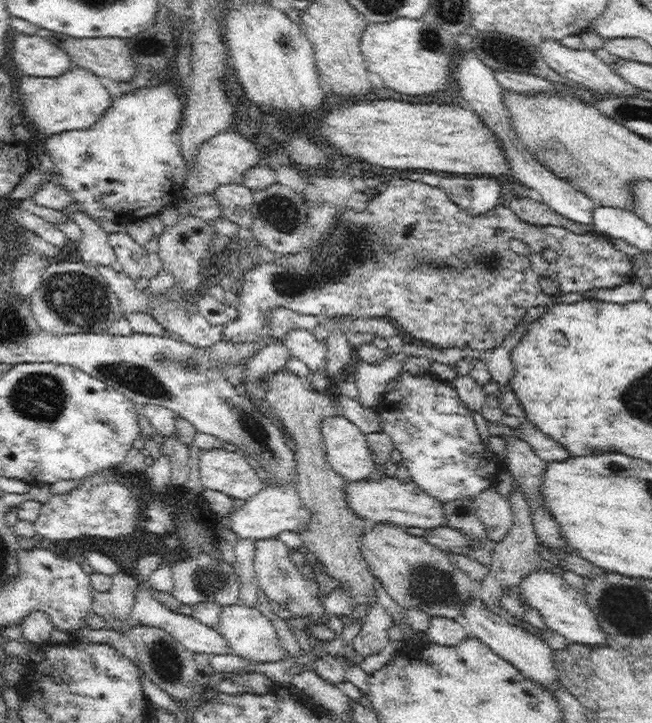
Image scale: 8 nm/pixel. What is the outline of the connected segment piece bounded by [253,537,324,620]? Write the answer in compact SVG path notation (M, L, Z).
M277 537L260 539L255 542L255 555L253 566L255 576L260 588L273 600L275 604L285 604L285 609L290 610L296 616L307 616L312 620L318 620L324 614L324 607L320 599L320 588L314 579L306 579L298 567L290 559L290 545Z

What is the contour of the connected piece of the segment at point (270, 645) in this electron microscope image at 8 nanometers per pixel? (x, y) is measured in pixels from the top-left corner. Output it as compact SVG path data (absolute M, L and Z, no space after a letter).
M242 602L223 606L220 618L213 627L226 640L226 645L230 649L228 653L259 663L276 662L288 657L280 645L276 629L254 606L246 606Z

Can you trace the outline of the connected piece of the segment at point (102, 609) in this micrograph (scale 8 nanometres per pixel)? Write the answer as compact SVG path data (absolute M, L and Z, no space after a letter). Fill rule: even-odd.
M119 571L112 575L111 588L106 592L93 592L93 612L103 618L128 620L135 603L137 579L134 574Z

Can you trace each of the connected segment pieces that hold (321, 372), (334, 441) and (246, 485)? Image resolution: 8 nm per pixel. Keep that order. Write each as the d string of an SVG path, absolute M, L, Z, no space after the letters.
M289 330L281 342L288 348L290 356L302 360L310 372L318 373L318 376L330 377L326 357L327 346L322 345L312 331Z
M342 414L322 421L328 462L347 482L372 479L376 463L365 434Z
M222 448L201 450L198 458L200 483L204 490L214 490L231 498L250 500L260 494L268 481L258 477L250 459Z

